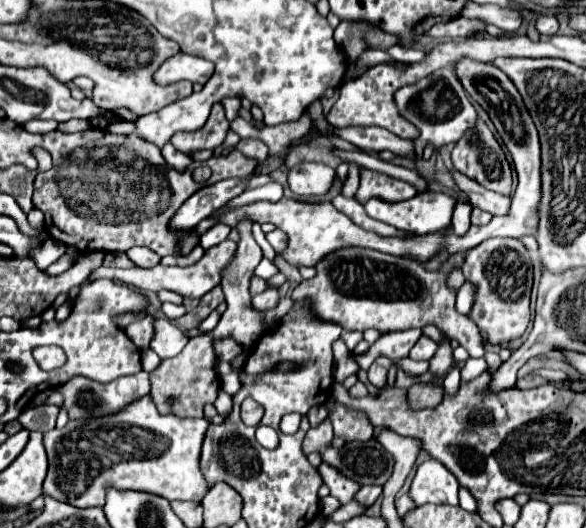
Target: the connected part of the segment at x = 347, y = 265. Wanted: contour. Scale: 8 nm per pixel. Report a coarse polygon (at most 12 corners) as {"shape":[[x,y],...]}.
{"shape":[[341,249],[293,291],[347,331],[435,325],[471,357],[483,337],[437,271]]}

